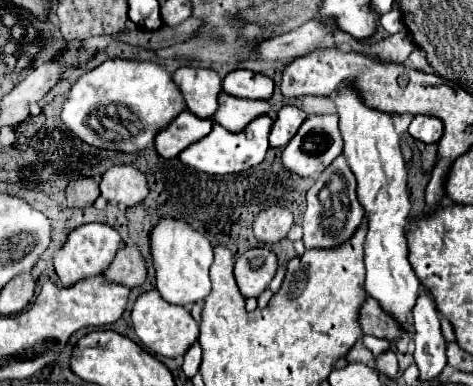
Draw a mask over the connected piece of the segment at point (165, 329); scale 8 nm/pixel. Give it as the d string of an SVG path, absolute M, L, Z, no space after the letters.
M149 290L143 292L137 300L135 306L131 310L131 322L135 328L135 334L139 336L139 340L155 354L159 356L181 356L187 352L187 348L197 340L199 336L199 324L193 320L193 316L189 314L189 308L179 306L179 304L169 304L167 300L163 300L163 296L159 294L159 290Z

